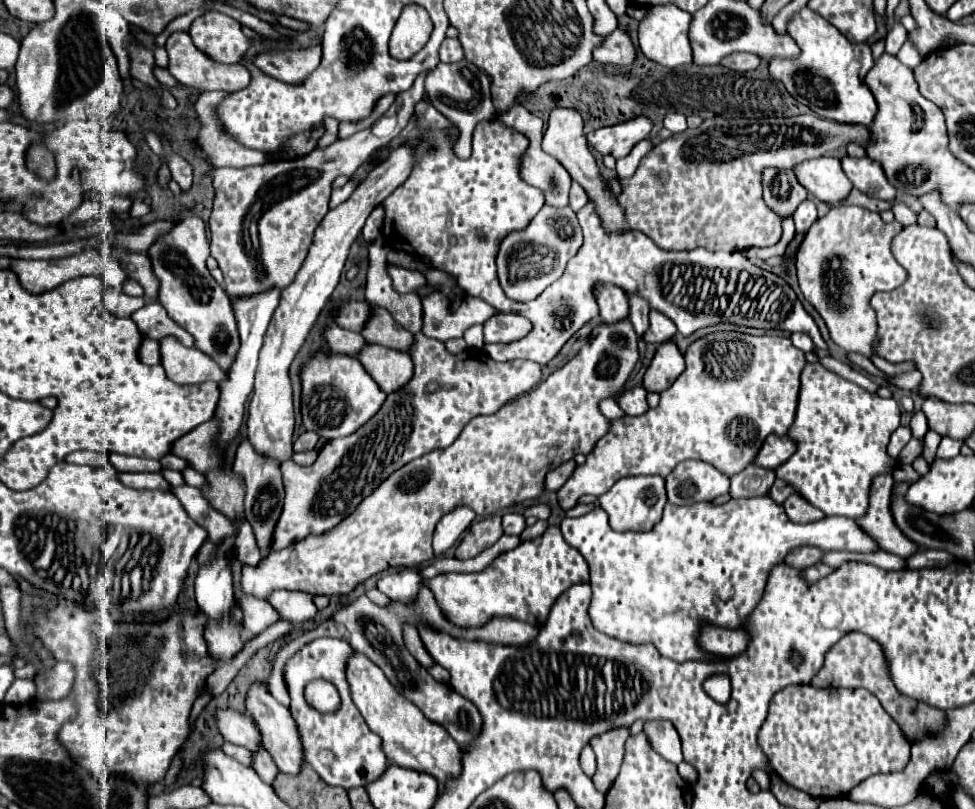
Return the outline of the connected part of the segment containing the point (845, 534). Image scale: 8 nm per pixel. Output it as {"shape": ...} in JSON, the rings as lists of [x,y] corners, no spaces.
{"shape":[[[749,497],[749,499],[729,499],[725,505],[711,505],[711,503],[693,503],[693,505],[685,505],[685,507],[677,507],[677,505],[671,505],[667,503],[665,505],[665,513],[663,513],[663,519],[651,529],[651,531],[641,531],[641,533],[633,533],[633,531],[627,531],[627,533],[617,533],[609,527],[607,523],[607,513],[597,507],[595,511],[587,513],[587,515],[581,515],[581,517],[575,517],[575,519],[563,519],[561,523],[561,533],[565,537],[565,541],[575,547],[587,561],[589,565],[589,585],[593,589],[593,595],[591,595],[591,605],[589,605],[589,617],[591,617],[591,623],[597,631],[609,635],[609,637],[615,637],[619,641],[625,641],[625,643],[653,643],[661,655],[673,659],[673,661],[689,661],[689,659],[719,659],[719,657],[713,657],[713,655],[707,655],[699,649],[697,645],[697,637],[699,637],[699,627],[701,623],[713,623],[713,625],[719,625],[719,627],[727,627],[727,629],[739,629],[741,623],[745,621],[745,617],[755,609],[757,601],[761,599],[761,593],[765,589],[765,581],[767,581],[767,573],[773,565],[781,563],[785,559],[785,555],[795,549],[795,547],[803,547],[803,545],[809,545],[809,547],[819,547],[823,551],[831,551],[831,549],[841,549],[841,551],[859,551],[859,553],[867,553],[867,551],[877,551],[877,543],[873,539],[869,539],[869,535],[865,535],[857,523],[853,519],[847,519],[847,517],[823,517],[819,521],[813,521],[813,523],[807,523],[807,525],[797,525],[797,523],[791,523],[787,517],[785,517],[785,511],[781,509],[781,505],[777,505],[771,497]]]}

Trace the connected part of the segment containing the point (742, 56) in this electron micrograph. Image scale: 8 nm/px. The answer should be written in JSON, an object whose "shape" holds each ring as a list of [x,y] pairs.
{"shape":[[[731,53],[721,59],[721,65],[725,65],[731,71],[751,71],[757,69],[759,63],[761,59],[755,57],[753,53]]]}

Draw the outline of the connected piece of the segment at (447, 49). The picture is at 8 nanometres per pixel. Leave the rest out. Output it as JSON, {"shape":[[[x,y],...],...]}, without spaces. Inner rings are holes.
{"shape":[[[445,39],[441,43],[441,49],[439,49],[439,59],[447,61],[447,63],[463,59],[463,49],[461,49],[459,41],[457,39]]]}

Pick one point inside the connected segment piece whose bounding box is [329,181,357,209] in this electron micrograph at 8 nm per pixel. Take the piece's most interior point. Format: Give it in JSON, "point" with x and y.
{"point":[339,195]}

